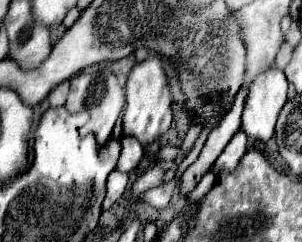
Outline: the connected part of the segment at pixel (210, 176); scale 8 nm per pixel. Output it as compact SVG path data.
M209 171L207 175L203 175L201 183L197 185L197 189L189 195L189 205L195 205L195 203L197 203L197 201L199 201L199 199L201 199L201 197L203 197L211 187L213 187L215 179L217 179L217 177L215 177L215 173L213 173L213 171Z

